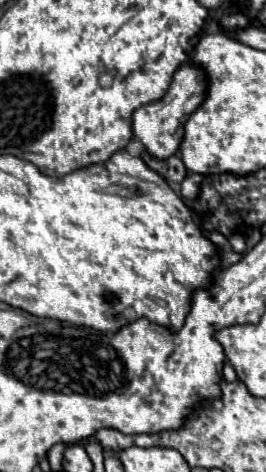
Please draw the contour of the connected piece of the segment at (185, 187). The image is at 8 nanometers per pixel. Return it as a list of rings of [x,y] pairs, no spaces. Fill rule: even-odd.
[[[190,174],[181,183],[181,195],[183,199],[195,199],[199,193],[199,185],[203,181],[203,175]]]

